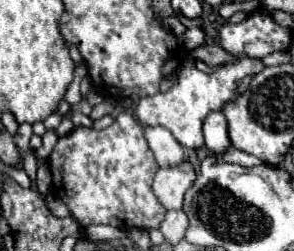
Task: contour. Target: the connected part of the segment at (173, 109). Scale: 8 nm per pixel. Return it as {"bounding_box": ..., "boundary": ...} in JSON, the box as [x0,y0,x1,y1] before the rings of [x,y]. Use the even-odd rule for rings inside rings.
{"bounding_box":[135,57,263,149],"boundary":[[[241,57],[237,63],[229,63],[225,67],[215,69],[213,73],[199,73],[197,69],[179,69],[177,71],[177,83],[167,93],[157,93],[149,97],[141,97],[141,101],[135,107],[135,115],[143,127],[165,127],[171,131],[171,135],[187,149],[199,149],[203,147],[203,121],[209,111],[223,109],[223,105],[235,97],[237,83],[245,75],[255,75],[263,71],[263,63],[259,59]]]}

